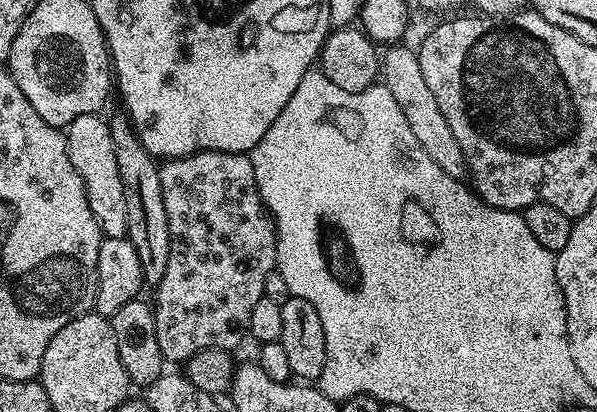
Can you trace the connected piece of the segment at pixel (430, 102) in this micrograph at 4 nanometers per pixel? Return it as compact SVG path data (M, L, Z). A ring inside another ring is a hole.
M390 45L380 55L380 79L381 82L396 97L396 103L400 109L404 109L404 117L408 117L408 125L412 128L420 149L448 173L448 177L465 180L468 172L466 158L452 134L452 128L448 126L448 120L444 113L440 113L440 105L436 105L436 97L432 97L432 89L428 89L428 81L424 81L424 72L418 64L418 53L413 46Z

